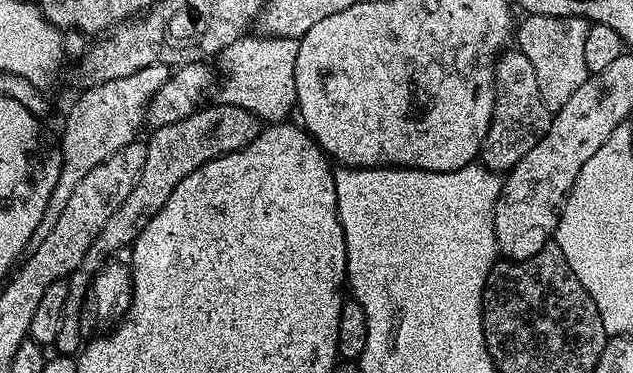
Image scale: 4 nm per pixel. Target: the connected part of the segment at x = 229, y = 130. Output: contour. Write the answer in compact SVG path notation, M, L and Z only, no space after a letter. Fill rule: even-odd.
M222 103L211 105L198 109L187 119L179 119L179 123L167 123L167 127L159 127L148 134L147 160L143 162L143 171L139 171L135 187L131 187L131 195L127 195L127 199L119 203L119 211L115 211L111 219L107 219L103 231L95 235L95 243L87 247L87 255L83 255L79 267L75 267L75 271L67 278L67 303L63 307L63 324L59 327L55 346L58 354L73 355L82 348L81 312L87 309L87 298L99 267L103 267L103 263L110 257L118 256L120 249L128 250L136 245L139 235L143 235L143 227L147 227L147 223L151 223L151 219L155 219L155 215L163 211L163 203L171 199L171 191L175 191L175 187L179 187L179 183L183 183L183 179L187 179L191 171L225 153L244 149L263 128L257 116L243 107Z

